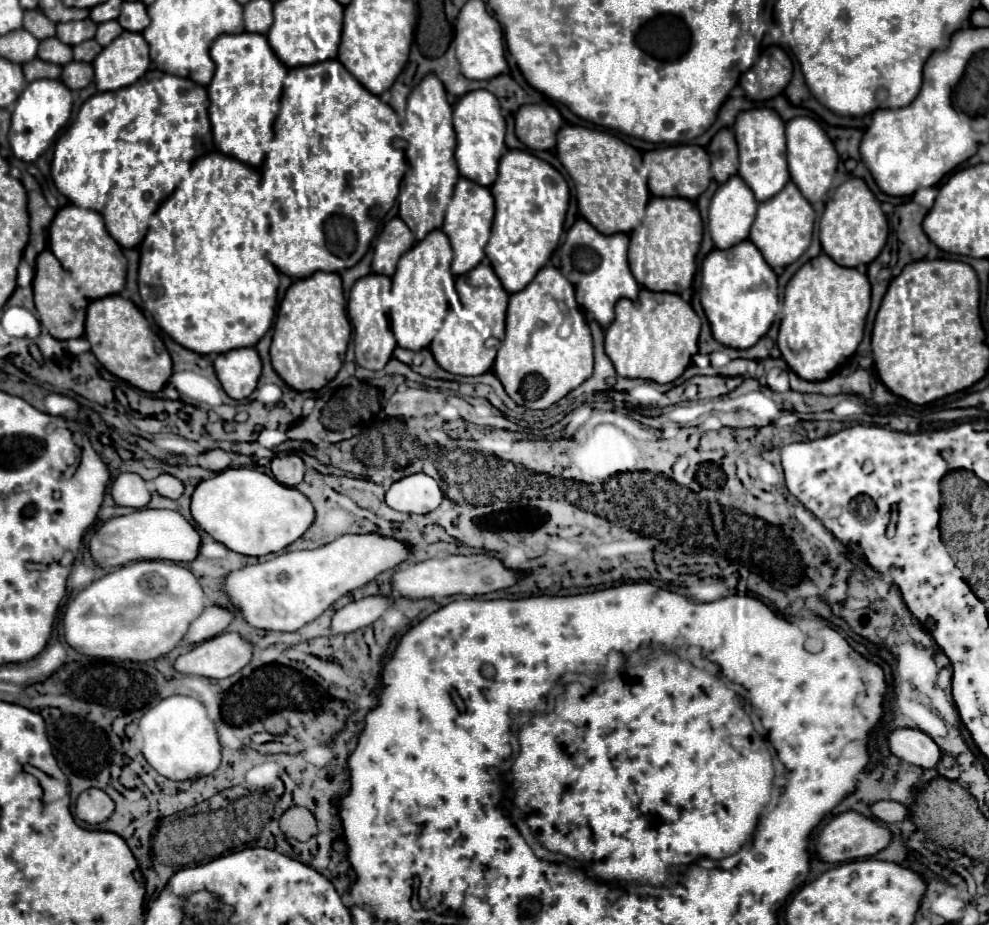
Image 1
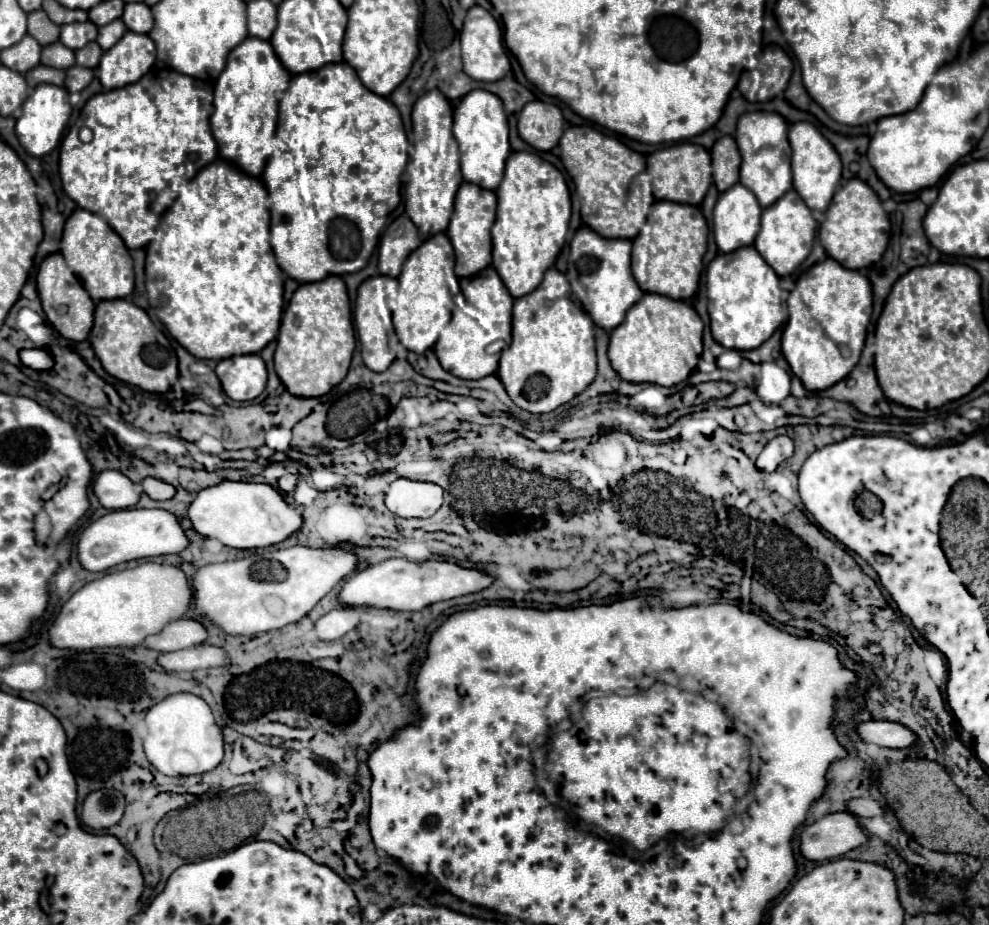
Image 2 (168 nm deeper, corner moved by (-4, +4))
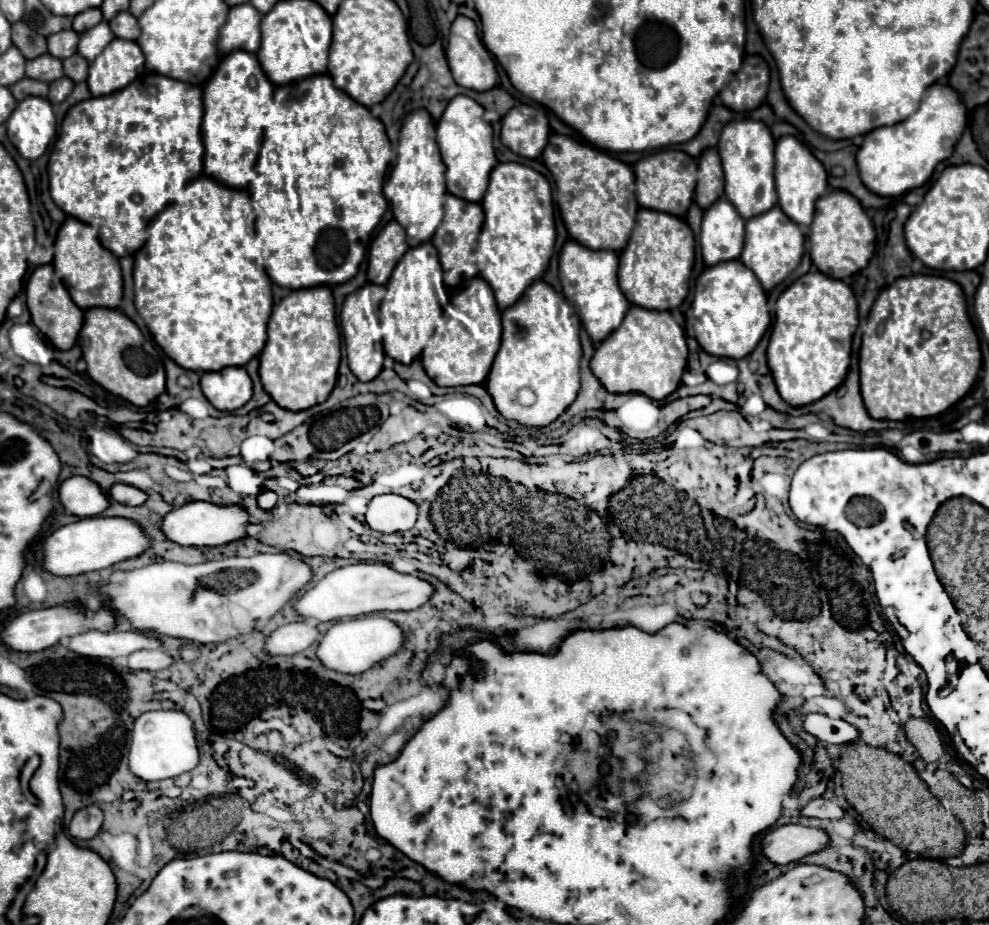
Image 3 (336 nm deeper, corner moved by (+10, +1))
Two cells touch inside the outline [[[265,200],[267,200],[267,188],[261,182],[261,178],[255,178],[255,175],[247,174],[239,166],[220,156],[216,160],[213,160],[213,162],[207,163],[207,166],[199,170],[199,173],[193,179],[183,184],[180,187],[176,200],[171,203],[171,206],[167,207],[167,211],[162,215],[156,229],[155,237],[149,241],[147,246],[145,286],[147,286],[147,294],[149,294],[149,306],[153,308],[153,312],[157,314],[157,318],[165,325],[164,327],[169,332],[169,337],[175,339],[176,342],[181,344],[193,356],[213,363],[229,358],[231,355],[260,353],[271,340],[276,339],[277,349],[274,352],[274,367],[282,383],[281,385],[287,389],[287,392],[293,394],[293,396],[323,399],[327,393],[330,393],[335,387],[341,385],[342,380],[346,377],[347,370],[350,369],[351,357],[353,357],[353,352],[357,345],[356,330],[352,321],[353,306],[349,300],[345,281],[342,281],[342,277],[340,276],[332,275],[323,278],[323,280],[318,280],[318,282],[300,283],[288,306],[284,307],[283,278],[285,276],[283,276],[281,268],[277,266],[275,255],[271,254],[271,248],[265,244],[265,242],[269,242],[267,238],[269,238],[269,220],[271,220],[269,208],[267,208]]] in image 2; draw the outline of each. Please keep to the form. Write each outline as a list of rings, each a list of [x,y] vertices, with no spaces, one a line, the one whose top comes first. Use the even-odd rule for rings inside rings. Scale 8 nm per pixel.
[[[218,156],[216,160],[207,163],[207,166],[199,170],[193,179],[180,187],[176,200],[167,207],[167,211],[162,215],[154,239],[149,241],[146,250],[147,260],[145,260],[145,286],[147,286],[147,294],[149,294],[149,306],[165,325],[169,337],[175,339],[185,350],[197,358],[215,363],[229,358],[231,355],[257,354],[278,335],[282,313],[284,313],[283,278],[285,276],[283,276],[281,268],[277,266],[275,255],[271,254],[271,248],[265,244],[265,242],[269,242],[267,238],[269,238],[269,220],[271,220],[265,200],[267,200],[267,188],[261,182],[261,178],[247,174],[236,164]]]
[[[327,276],[318,282],[300,283],[287,307],[284,307],[274,352],[275,372],[287,392],[300,398],[325,398],[341,385],[356,349],[356,330],[352,305],[345,281]]]

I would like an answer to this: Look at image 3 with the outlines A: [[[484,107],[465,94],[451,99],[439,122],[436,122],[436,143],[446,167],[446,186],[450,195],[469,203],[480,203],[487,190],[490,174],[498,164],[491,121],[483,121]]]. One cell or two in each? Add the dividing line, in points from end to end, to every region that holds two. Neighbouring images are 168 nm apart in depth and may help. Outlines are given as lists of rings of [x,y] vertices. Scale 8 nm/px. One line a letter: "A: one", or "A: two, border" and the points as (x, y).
A: one

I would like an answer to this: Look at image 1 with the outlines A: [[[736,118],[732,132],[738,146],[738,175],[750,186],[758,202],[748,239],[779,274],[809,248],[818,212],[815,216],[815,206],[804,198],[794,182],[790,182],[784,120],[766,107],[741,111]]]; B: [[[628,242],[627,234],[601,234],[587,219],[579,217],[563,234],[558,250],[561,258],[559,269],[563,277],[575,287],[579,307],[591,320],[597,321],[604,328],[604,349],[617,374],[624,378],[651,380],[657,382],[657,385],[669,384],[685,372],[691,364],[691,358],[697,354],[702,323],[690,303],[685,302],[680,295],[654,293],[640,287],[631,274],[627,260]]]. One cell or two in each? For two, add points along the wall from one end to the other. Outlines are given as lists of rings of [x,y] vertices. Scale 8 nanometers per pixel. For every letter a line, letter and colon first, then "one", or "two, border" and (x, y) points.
A: two, border (789, 182), (774, 195), (758, 203)
B: two, border (643, 288), (634, 298), (622, 297), (615, 304), (614, 317), (604, 328)

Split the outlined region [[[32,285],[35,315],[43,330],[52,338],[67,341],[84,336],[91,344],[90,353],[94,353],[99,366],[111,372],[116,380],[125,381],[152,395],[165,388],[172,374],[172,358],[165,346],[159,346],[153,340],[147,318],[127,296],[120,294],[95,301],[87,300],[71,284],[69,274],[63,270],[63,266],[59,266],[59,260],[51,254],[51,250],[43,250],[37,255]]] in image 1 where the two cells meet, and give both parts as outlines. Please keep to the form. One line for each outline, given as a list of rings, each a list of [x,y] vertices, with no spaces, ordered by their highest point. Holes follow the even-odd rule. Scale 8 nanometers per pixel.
[[[43,250],[37,255],[37,264],[34,264],[34,279],[32,280],[34,292],[35,315],[38,317],[43,330],[52,338],[61,341],[84,336],[86,324],[86,310],[90,300],[84,298],[69,280],[69,274],[59,266],[57,257],[51,250]]]
[[[111,295],[90,301],[86,310],[84,337],[90,345],[99,366],[129,385],[155,395],[165,388],[171,378],[172,358],[165,346],[153,340],[152,328],[147,318],[127,296]]]

